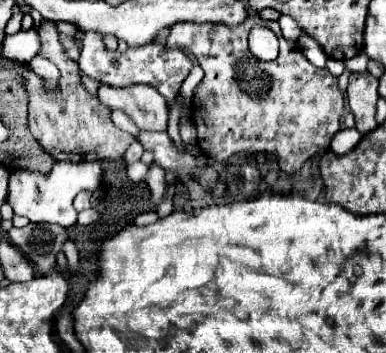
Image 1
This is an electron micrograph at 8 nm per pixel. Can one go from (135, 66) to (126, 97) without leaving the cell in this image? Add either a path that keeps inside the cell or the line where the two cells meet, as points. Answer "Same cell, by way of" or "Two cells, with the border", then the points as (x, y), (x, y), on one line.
Two cells, with the border (100, 84), (108, 84), (110, 87), (117, 88), (137, 84), (151, 85), (156, 88), (156, 91), (160, 92), (160, 95), (164, 96), (169, 108)

